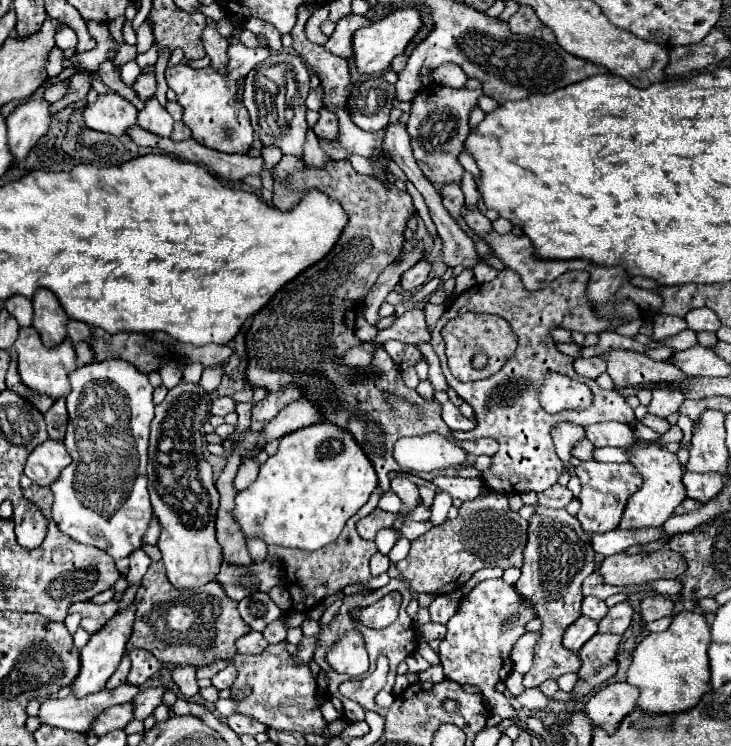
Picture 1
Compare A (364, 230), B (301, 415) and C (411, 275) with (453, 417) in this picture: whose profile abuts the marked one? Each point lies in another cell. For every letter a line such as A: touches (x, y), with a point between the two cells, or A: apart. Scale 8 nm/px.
A: touches (441, 415)
B: apart
C: apart

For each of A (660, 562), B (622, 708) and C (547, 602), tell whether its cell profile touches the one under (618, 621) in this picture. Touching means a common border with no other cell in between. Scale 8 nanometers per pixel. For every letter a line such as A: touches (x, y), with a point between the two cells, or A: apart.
A: apart
B: apart
C: apart

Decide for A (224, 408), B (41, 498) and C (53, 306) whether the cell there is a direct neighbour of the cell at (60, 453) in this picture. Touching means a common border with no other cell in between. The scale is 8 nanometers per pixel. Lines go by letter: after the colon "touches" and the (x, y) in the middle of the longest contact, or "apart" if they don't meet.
A: apart
B: touches (41, 486)
C: apart

